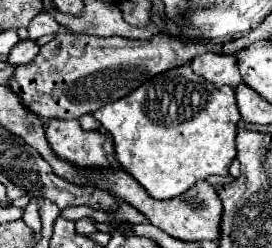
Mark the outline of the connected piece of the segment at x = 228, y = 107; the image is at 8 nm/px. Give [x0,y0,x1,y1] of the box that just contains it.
[93,65,241,201]

